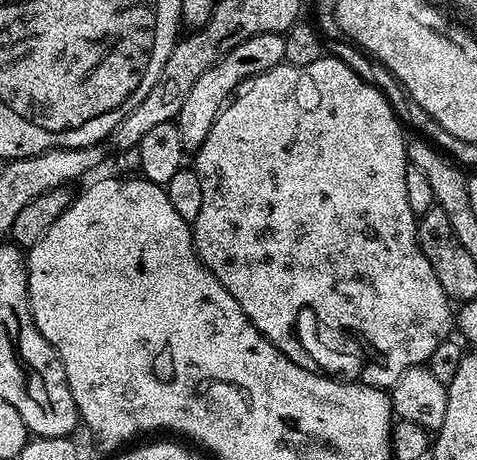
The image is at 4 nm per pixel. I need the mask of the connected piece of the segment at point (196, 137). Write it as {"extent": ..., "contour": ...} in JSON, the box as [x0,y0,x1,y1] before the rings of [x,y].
{"extent":[175,33,286,151],"contour":[[[282,33],[254,35],[250,39],[238,43],[238,47],[226,51],[226,55],[222,55],[222,59],[218,59],[218,63],[214,63],[214,67],[202,71],[202,76],[194,82],[194,87],[190,87],[190,91],[186,91],[186,95],[182,99],[182,111],[178,111],[175,120],[178,135],[182,138],[182,147],[186,151],[195,151],[202,147],[206,135],[210,135],[210,127],[214,127],[214,119],[218,119],[218,115],[235,94],[236,88],[247,77],[262,75],[284,61],[283,52],[286,48],[284,36],[285,34]]]}

